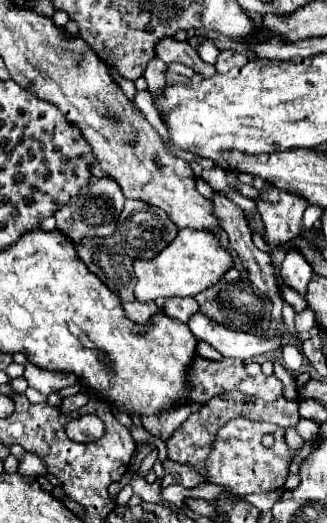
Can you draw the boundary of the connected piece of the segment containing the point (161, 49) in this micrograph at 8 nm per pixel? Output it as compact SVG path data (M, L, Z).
M162 37L156 41L154 45L154 53L158 59L162 59L164 63L172 63L172 61L178 61L178 63L184 63L184 65L190 65L196 73L202 73L204 77L212 77L216 73L214 65L208 65L204 63L196 49L188 43L188 41L176 41L174 37Z

